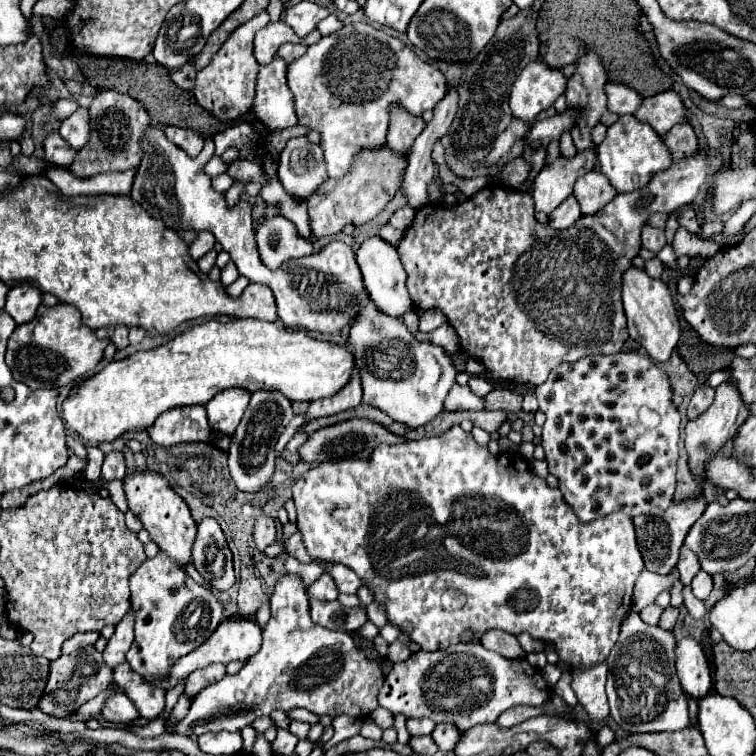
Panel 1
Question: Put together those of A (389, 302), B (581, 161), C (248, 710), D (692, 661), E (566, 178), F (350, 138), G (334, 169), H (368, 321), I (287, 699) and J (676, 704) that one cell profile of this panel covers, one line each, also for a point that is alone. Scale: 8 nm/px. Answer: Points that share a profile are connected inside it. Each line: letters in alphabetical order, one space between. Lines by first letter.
A
B E
C I
D
F G
H
J

